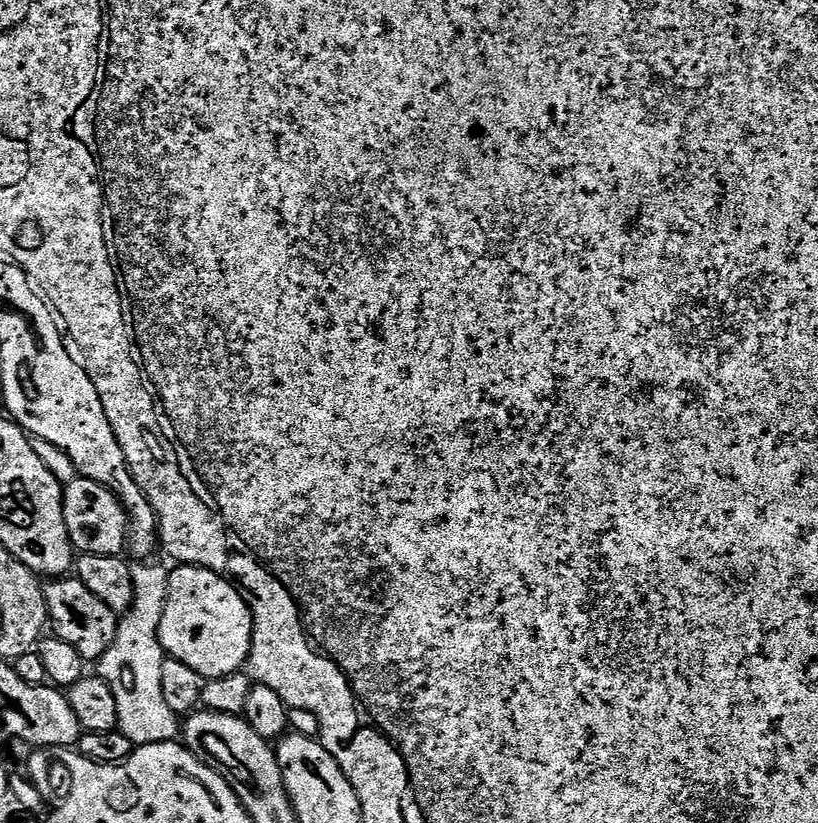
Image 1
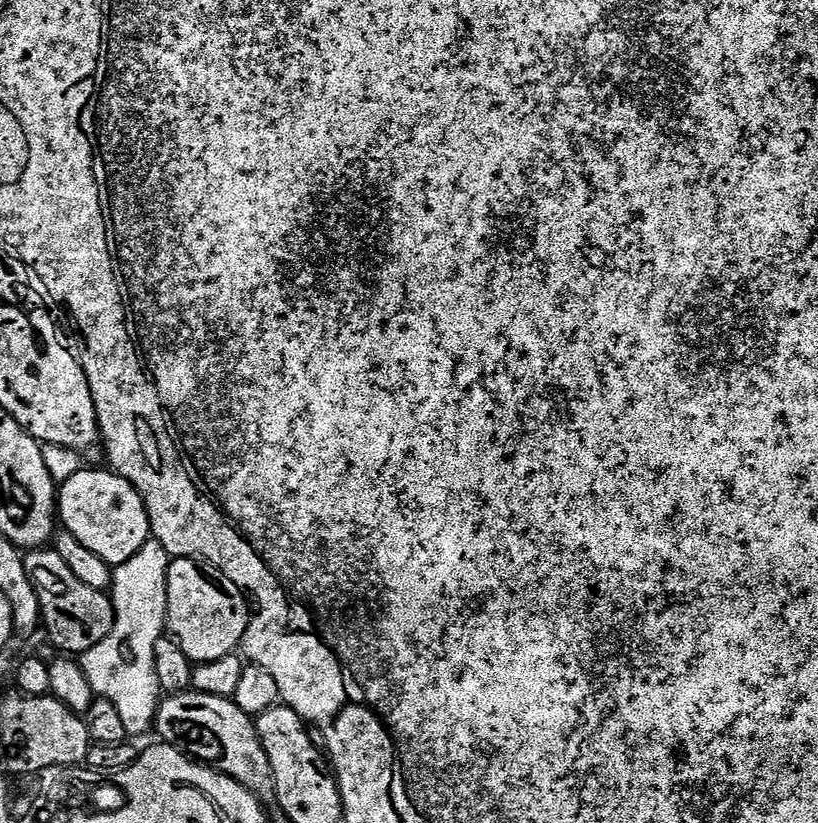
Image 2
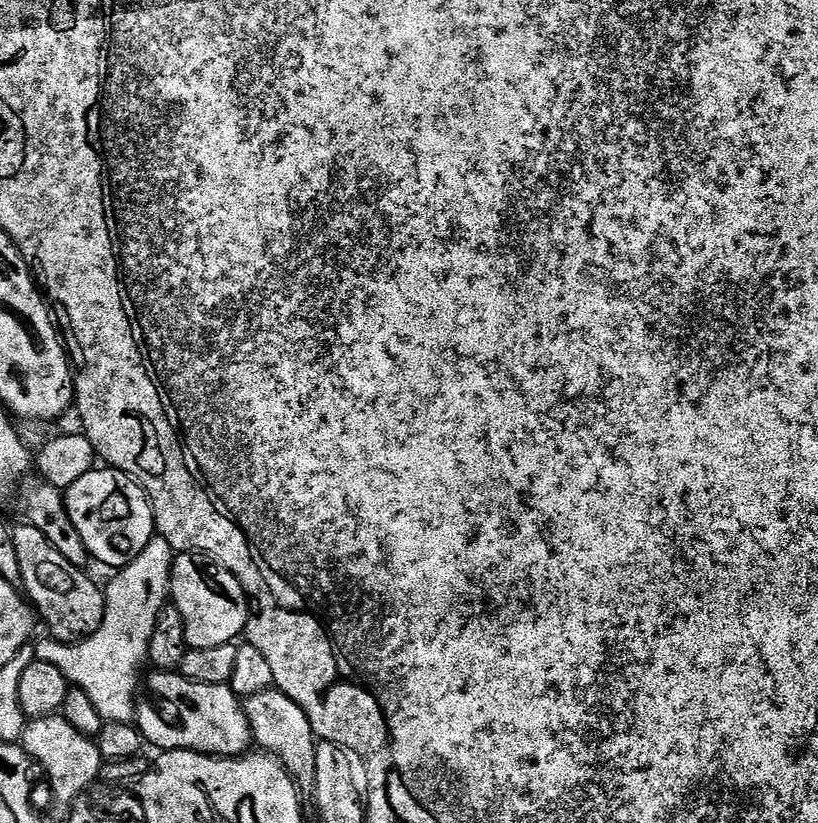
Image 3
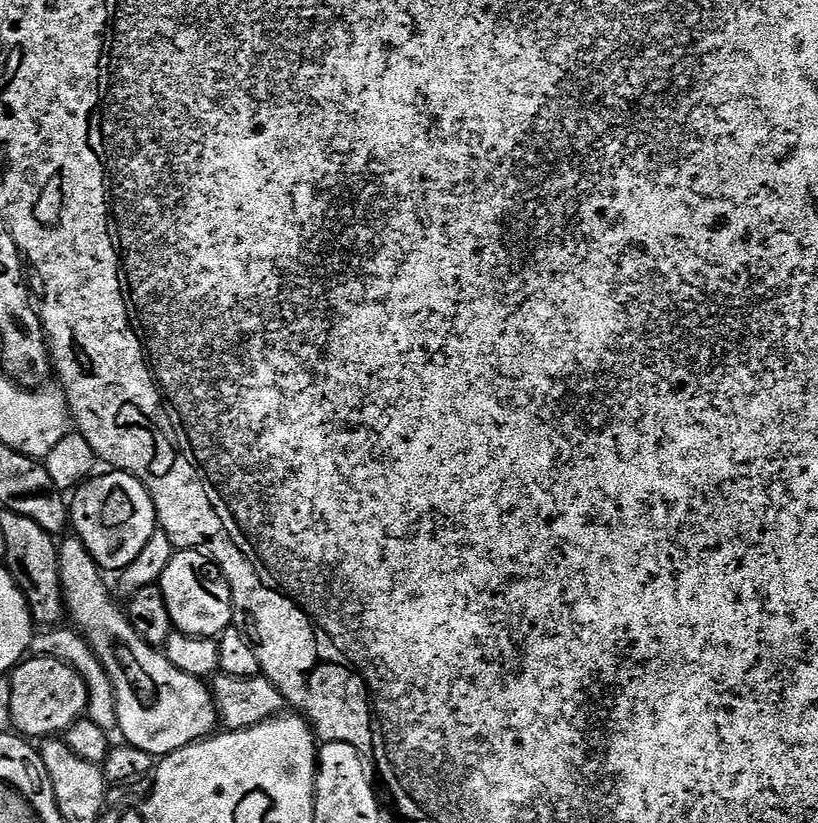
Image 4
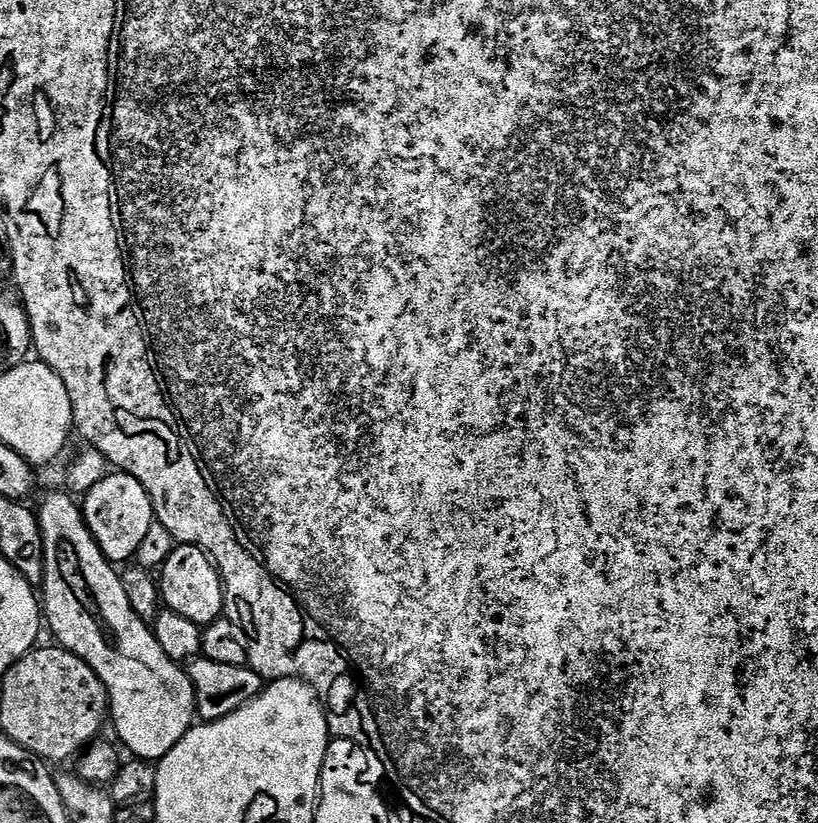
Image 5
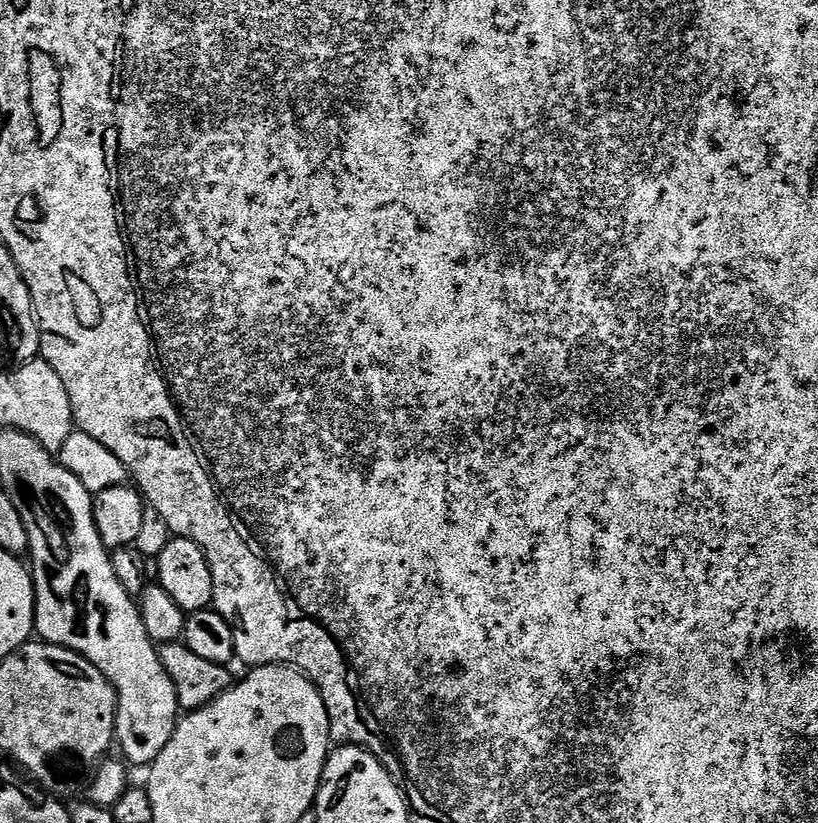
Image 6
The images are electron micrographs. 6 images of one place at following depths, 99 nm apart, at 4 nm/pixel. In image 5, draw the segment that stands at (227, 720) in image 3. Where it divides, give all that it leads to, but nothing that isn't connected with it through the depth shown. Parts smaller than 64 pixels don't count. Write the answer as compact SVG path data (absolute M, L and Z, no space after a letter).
M64 490L52 492L38 507L38 519L44 547L42 616L47 631L48 628L52 631L56 639L53 641L59 647L88 663L90 670L94 670L94 674L98 674L104 683L104 689L108 691L110 724L116 727L115 739L125 749L128 747L133 757L145 762L159 762L192 729L197 719L196 699L187 671L166 658L151 627L144 624L138 614L134 614L126 598L126 590L122 590L121 573L112 569L115 567L97 546L84 521L81 505Z

